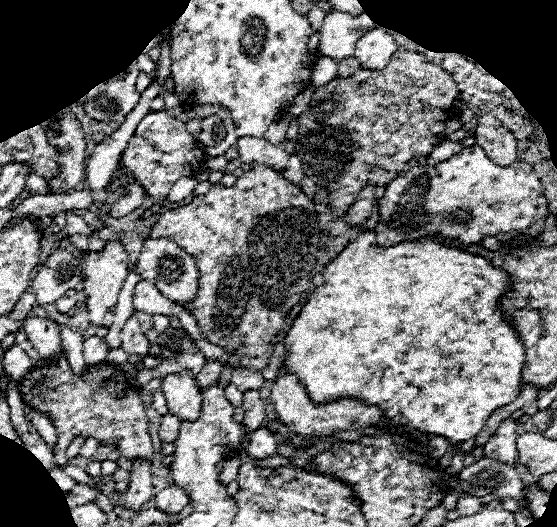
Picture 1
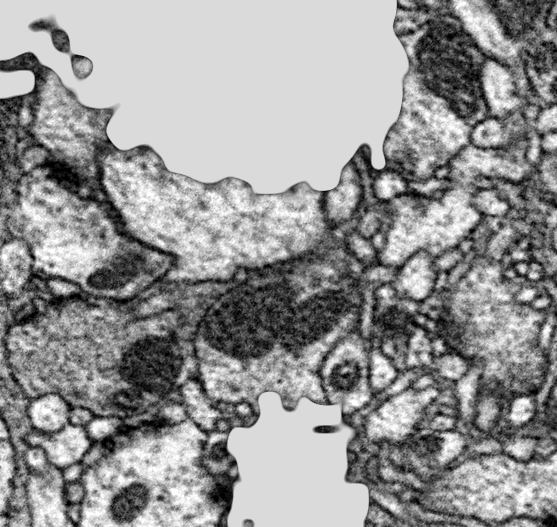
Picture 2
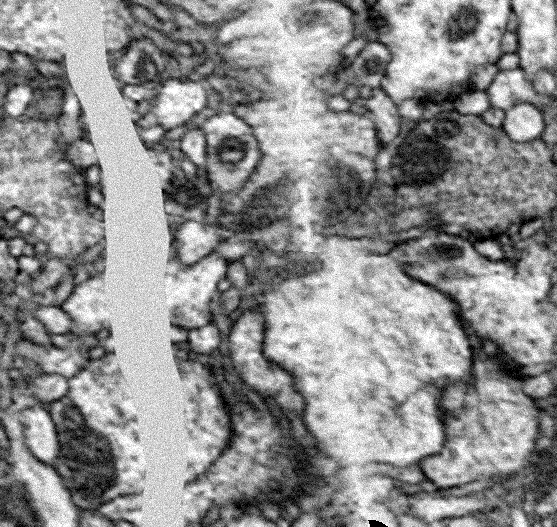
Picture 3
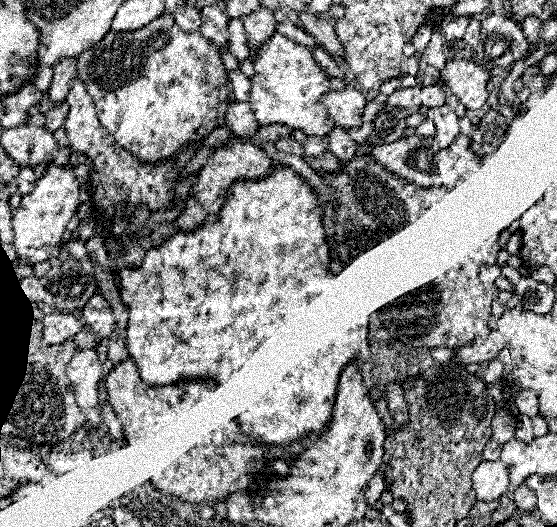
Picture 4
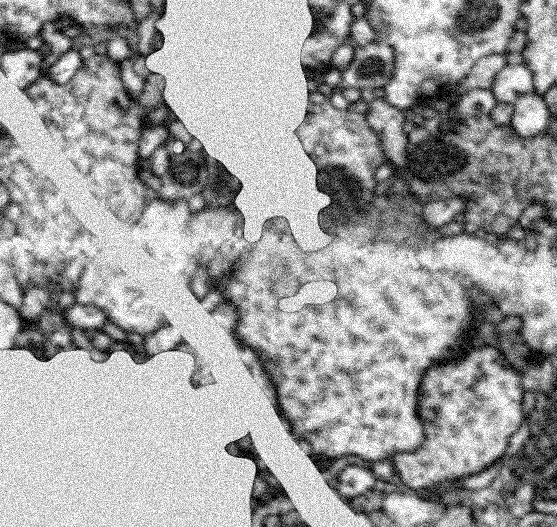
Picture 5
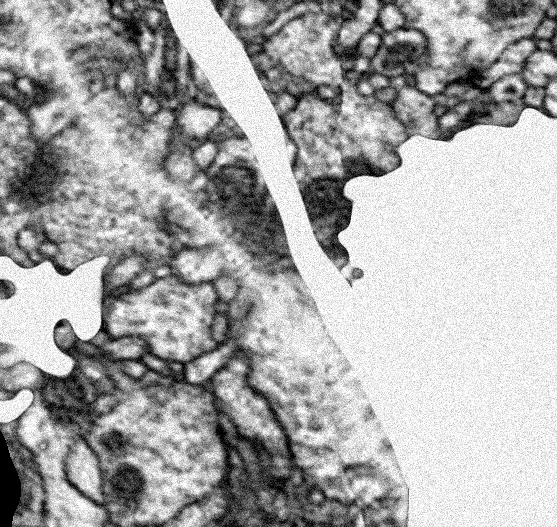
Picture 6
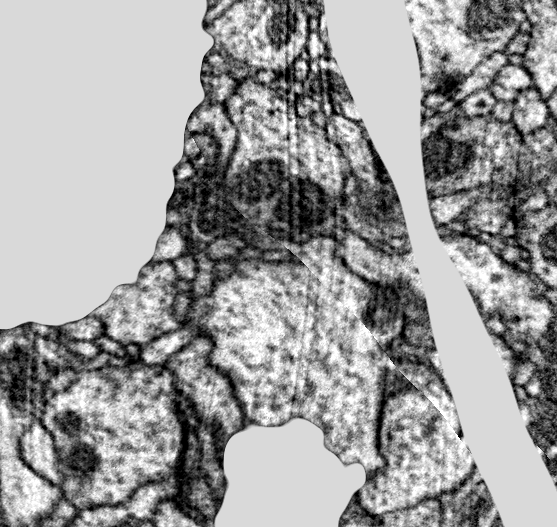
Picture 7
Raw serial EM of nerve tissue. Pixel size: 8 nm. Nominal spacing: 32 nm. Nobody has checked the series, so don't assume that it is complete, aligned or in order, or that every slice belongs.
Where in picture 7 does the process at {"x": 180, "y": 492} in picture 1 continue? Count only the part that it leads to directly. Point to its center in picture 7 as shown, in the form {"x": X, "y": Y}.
{"x": 86, "y": 329}

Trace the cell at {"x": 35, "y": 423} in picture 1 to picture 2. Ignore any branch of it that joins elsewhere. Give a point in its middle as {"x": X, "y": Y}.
{"x": 543, "y": 337}

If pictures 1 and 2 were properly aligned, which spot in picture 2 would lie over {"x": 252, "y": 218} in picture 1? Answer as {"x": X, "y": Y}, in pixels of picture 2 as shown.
{"x": 250, "y": 363}

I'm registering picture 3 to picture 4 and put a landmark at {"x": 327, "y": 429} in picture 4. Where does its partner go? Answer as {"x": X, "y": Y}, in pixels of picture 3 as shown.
{"x": 455, "y": 298}

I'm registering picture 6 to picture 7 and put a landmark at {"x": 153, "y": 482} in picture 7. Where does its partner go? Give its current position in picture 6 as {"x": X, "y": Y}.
{"x": 199, "y": 503}

